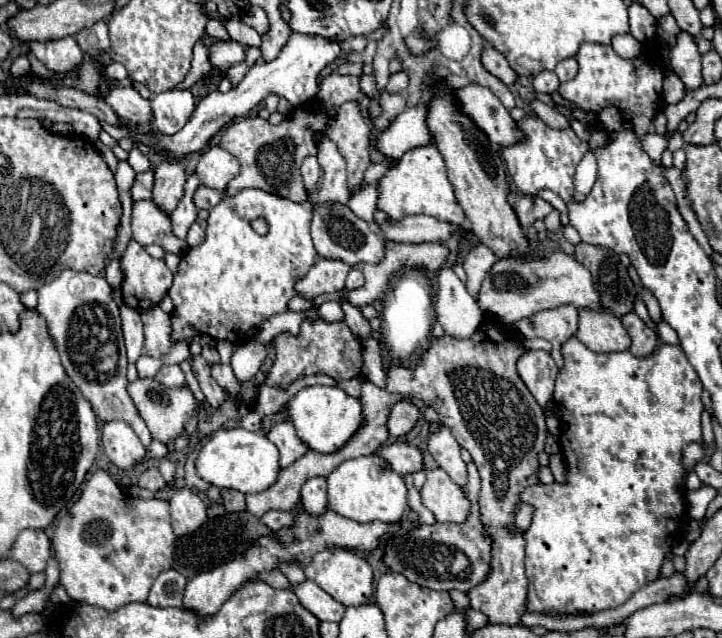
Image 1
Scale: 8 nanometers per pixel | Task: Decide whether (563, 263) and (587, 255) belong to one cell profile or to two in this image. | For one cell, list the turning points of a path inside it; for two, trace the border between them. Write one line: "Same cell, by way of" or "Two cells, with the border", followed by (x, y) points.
Two cells, with the border (574, 256), (591, 273), (593, 284), (600, 296), (599, 308)

